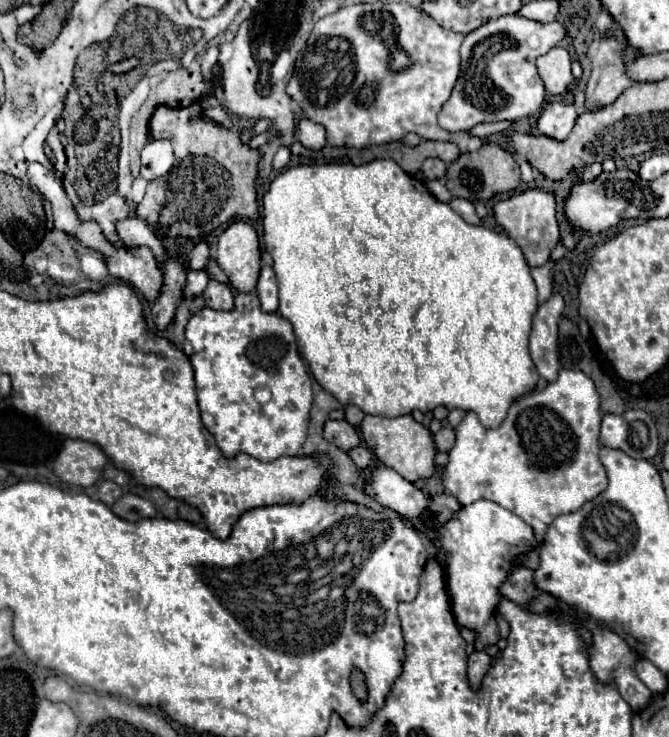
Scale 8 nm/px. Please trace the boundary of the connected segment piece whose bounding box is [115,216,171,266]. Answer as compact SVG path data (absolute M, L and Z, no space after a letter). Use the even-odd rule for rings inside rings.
M129 216L129 218L119 220L115 224L115 232L119 236L117 246L127 248L127 250L147 246L153 252L153 256L155 256L155 260L157 260L159 266L163 266L171 258L171 254L165 250L165 246L155 236L155 232L143 220L137 220L135 216Z

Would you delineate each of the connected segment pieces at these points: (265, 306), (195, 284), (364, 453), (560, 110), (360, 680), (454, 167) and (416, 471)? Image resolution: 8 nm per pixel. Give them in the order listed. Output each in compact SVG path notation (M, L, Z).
M271 266L261 268L259 282L257 282L257 294L259 294L259 302L261 302L263 312L277 312L279 286L277 286L277 278L275 278L275 272Z
M187 270L187 280L185 280L185 286L181 290L181 300L193 300L193 298L201 296L207 282L209 282L207 270L197 270L197 272Z
M357 446L357 448L351 448L349 452L349 458L353 460L353 464L357 466L357 468L367 468L369 466L369 462L371 462L371 452L365 448L365 446Z
M549 102L543 106L537 118L537 130L547 138L565 140L573 130L575 120L577 120L577 110L573 106L563 102Z
M361 670L351 672L351 688L353 688L353 694L357 696L359 702L367 700L367 684L365 684L365 676Z
M483 144L479 150L461 154L455 162L451 162L447 166L445 186L449 188L449 192L455 198L465 198L465 200L471 200L471 202L489 200L497 194L511 192L519 186L519 164L515 162L513 154L507 152L503 146Z
M365 416L361 426L361 438L367 444L369 450L375 452L375 456L383 462L383 466L393 468L395 472L399 472L405 480L415 482L417 478L429 478L435 470L435 454L437 448L433 444L433 436L431 432L415 422L411 416L399 416L399 418L381 418L381 416Z

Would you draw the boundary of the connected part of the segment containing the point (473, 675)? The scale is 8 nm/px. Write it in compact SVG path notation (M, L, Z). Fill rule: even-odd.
M473 652L469 656L467 676L469 676L469 682L473 684L473 688L477 688L481 684L483 676L487 674L489 668L491 668L491 658L487 656L487 652Z

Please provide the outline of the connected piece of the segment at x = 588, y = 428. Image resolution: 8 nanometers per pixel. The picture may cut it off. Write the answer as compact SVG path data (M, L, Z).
M561 370L559 378L545 390L535 390L511 404L507 420L497 428L483 428L473 412L455 428L455 444L449 450L449 462L443 468L441 482L445 492L457 498L461 506L473 504L475 500L491 500L533 528L537 548L545 540L547 526L563 514L579 510L585 502L593 500L607 488L607 472L599 462L599 394L589 376L581 370Z

